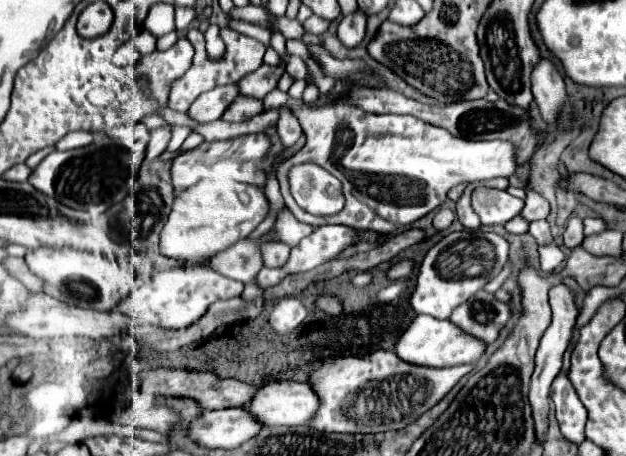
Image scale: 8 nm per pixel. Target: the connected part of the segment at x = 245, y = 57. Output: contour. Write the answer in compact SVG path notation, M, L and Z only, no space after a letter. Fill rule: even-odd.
M227 28L221 30L221 38L225 42L225 54L217 60L209 58L207 50L205 50L205 40L199 40L199 30L189 30L187 34L189 42L195 46L195 56L193 56L193 66L181 76L181 80L177 80L177 84L173 84L171 94L169 94L169 108L177 110L177 112L187 112L189 106L193 104L193 100L207 92L213 90L217 86L225 86L225 84L235 84L237 80L241 80L245 74L257 70L263 64L263 54L265 54L265 46L257 40L251 40L247 36L241 36L240 33Z

